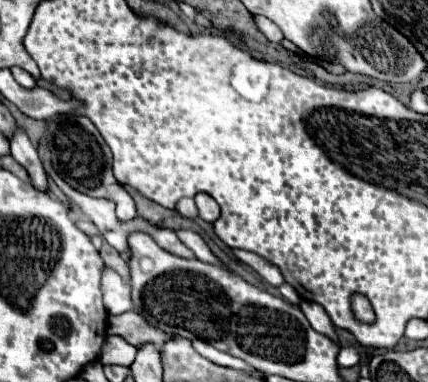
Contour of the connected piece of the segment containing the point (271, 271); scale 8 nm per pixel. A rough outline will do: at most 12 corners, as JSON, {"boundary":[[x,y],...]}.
{"boundary":[[235,251],[235,257],[253,267],[267,283],[285,283],[277,265],[249,251]]}

